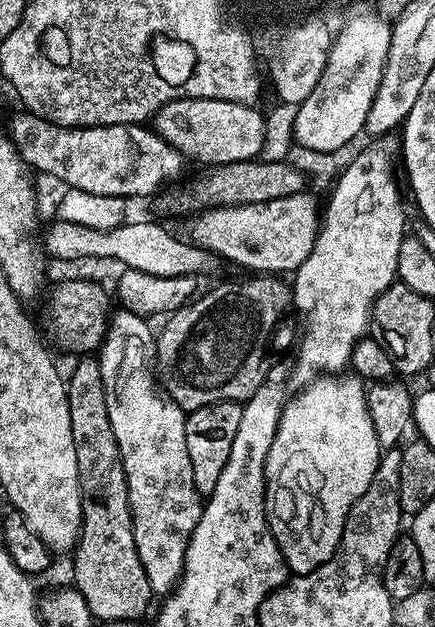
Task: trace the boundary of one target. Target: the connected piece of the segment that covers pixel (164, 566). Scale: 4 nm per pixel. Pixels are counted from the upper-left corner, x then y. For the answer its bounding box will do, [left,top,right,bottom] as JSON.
[96,307,204,595]

